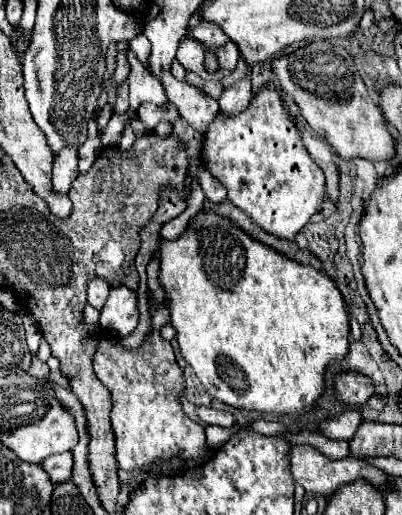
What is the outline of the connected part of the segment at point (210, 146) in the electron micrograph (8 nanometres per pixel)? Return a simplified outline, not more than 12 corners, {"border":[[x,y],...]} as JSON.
{"border":[[275,84],[217,112],[207,170],[265,232],[321,210],[323,170]]}

